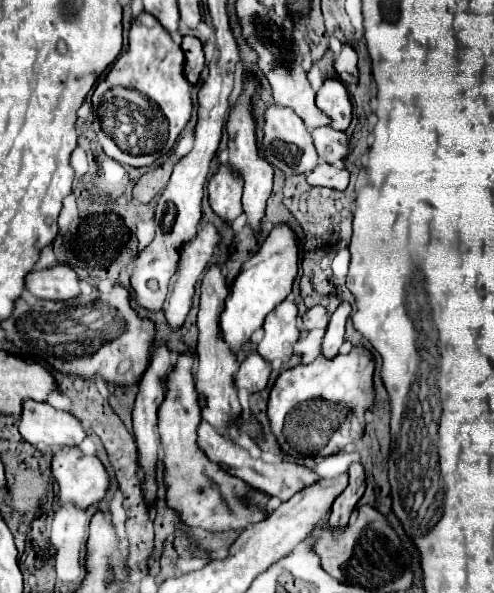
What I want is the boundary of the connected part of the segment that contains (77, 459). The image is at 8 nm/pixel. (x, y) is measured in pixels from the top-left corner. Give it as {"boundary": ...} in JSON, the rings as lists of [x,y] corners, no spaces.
{"boundary":[[[62,447],[54,453],[52,475],[60,485],[60,501],[72,501],[82,509],[98,503],[110,485],[100,459],[84,455],[78,447]]]}

